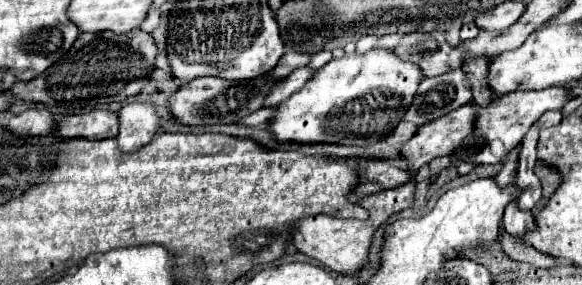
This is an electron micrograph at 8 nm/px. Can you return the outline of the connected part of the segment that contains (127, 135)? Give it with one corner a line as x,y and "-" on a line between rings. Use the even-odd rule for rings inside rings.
126,104
120,108
118,120
118,150
126,154
146,146
158,132
158,116
150,104

